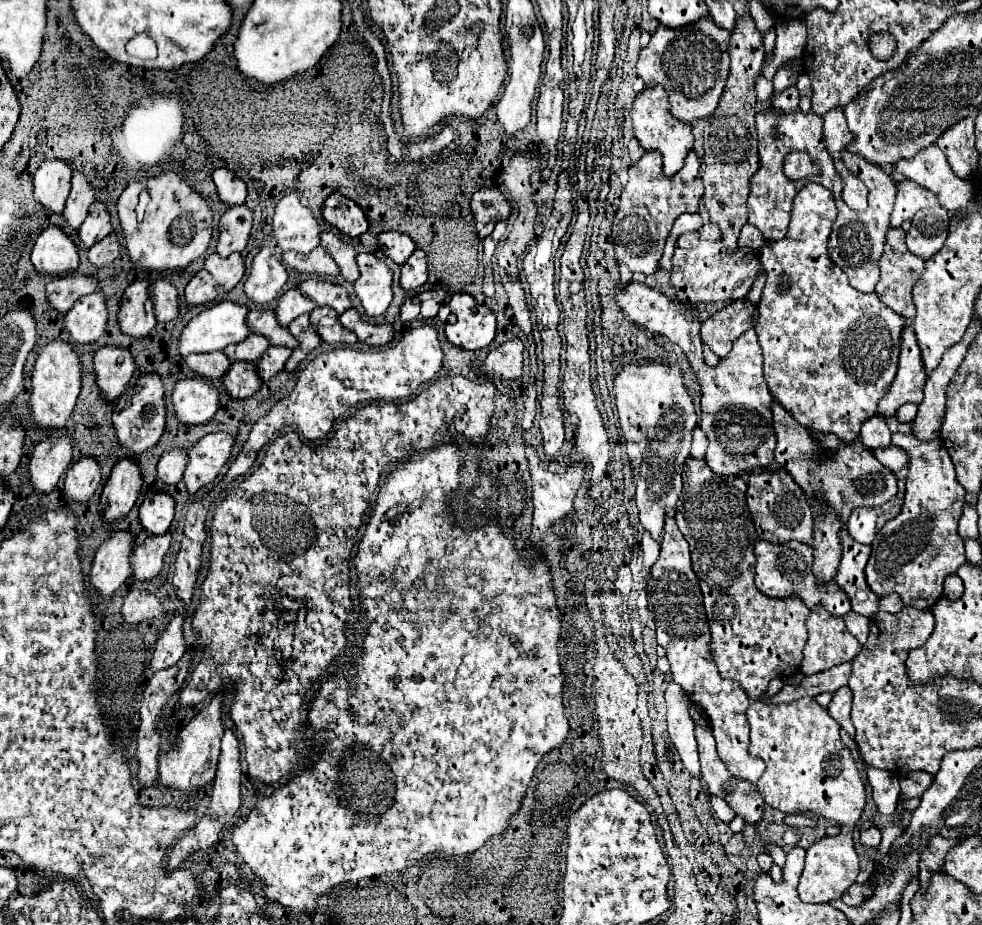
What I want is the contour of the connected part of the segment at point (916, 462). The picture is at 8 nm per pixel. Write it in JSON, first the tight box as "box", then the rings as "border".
{"box":[865,434,965,610],"border":[[[893,434],[891,444],[911,456],[907,492],[901,512],[885,522],[871,544],[873,552],[865,568],[867,584],[879,598],[899,594],[905,606],[929,610],[943,596],[943,580],[965,562],[963,540],[957,534],[965,488],[957,482],[955,466],[941,440],[921,442],[913,434]]]}

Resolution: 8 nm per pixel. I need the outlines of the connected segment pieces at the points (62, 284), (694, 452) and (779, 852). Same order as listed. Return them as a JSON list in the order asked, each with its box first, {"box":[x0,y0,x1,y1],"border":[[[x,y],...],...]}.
[{"box":[47,274,99,312],"border":[[[63,274],[49,282],[47,298],[55,310],[69,312],[79,296],[93,294],[97,288],[99,288],[99,280],[95,276]]]},{"box":[691,426,707,458],"border":[[[697,426],[693,430],[693,444],[691,444],[691,456],[693,458],[703,458],[705,456],[705,450],[707,450],[707,436],[703,434],[703,430]]]},{"box":[763,842,785,866],"border":[[[765,842],[763,846],[765,846],[765,852],[773,858],[775,864],[779,864],[779,866],[785,864],[785,850],[783,850],[781,846],[777,846],[777,844],[773,844],[773,842]]]}]

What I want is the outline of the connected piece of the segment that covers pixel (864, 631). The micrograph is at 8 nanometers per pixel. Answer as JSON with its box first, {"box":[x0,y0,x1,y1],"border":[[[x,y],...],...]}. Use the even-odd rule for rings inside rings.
{"box":[845,612,869,644],"border":[[[849,612],[845,618],[845,624],[849,628],[849,632],[859,640],[859,644],[865,644],[867,642],[867,634],[869,634],[869,624],[867,624],[867,618],[861,618],[859,614],[853,614]]]}

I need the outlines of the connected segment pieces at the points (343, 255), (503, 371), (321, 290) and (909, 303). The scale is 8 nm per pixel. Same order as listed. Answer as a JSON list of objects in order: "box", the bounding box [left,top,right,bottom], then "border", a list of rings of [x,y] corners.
[{"box":[321,230,359,282],"border":[[[327,230],[321,234],[321,246],[325,246],[329,250],[329,254],[333,256],[333,260],[337,262],[337,266],[341,268],[341,276],[347,282],[355,282],[359,278],[359,266],[357,266],[357,252],[353,250],[353,246],[345,244],[335,232]]]},{"box":[485,338,523,380],"border":[[[513,338],[487,354],[485,360],[487,374],[497,372],[507,380],[519,380],[521,370],[523,370],[523,342],[519,338]]]},{"box":[299,280,351,314],"border":[[[305,280],[299,284],[301,292],[307,294],[317,306],[331,306],[337,310],[337,314],[343,314],[351,308],[351,300],[347,290],[341,284],[325,282],[325,280]]]},{"box":[875,228,925,320],"border":[[[889,228],[887,232],[887,240],[885,240],[885,250],[883,256],[879,260],[879,270],[881,270],[881,278],[875,286],[875,294],[879,296],[879,300],[889,306],[893,312],[897,312],[899,316],[903,316],[905,320],[911,320],[915,314],[915,306],[913,306],[913,296],[911,296],[911,288],[915,286],[917,278],[921,276],[925,266],[925,260],[917,258],[915,254],[911,254],[905,246],[905,232],[903,228]]]}]

